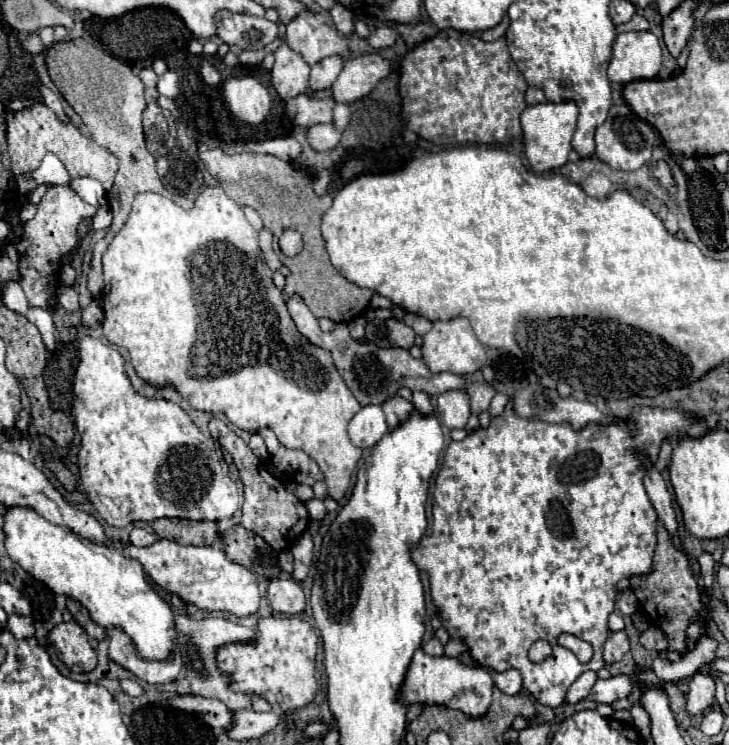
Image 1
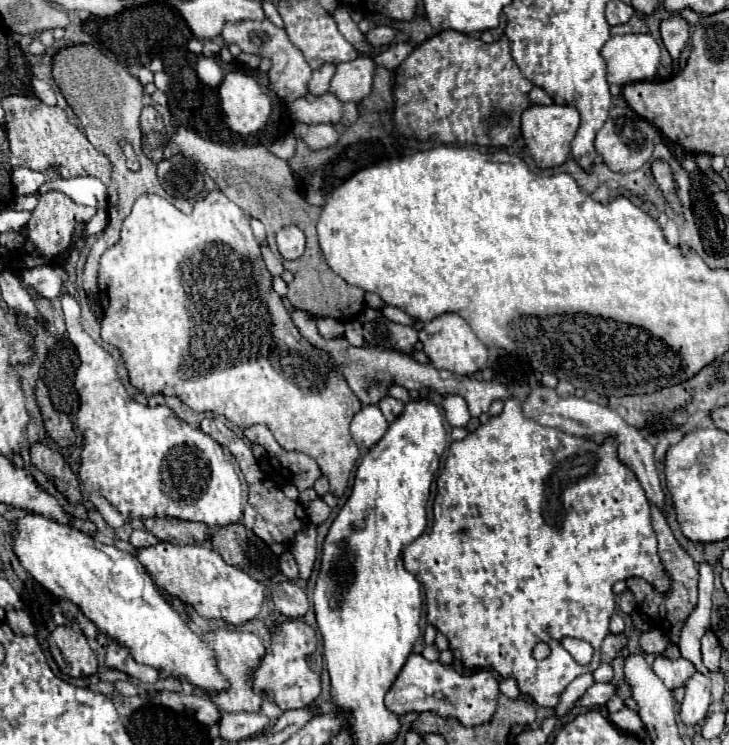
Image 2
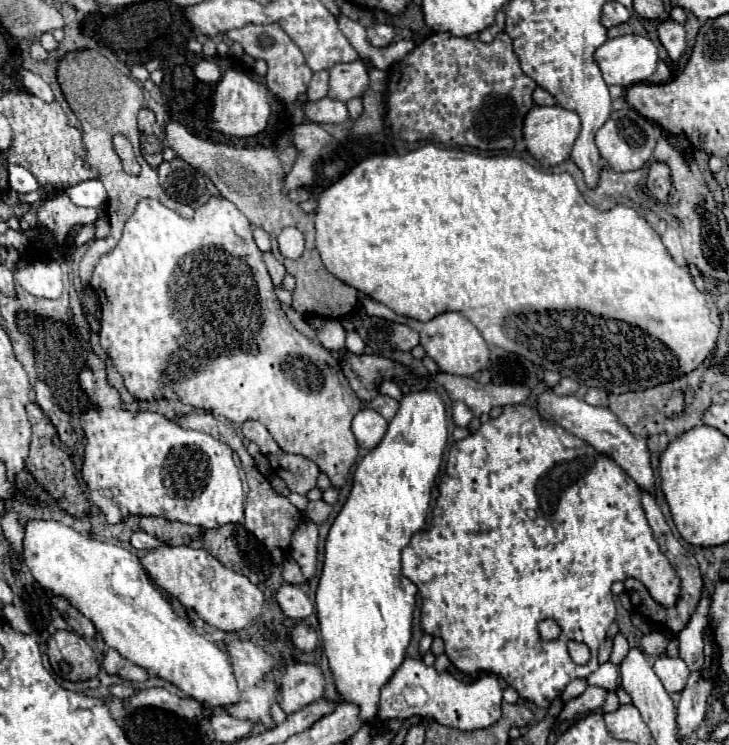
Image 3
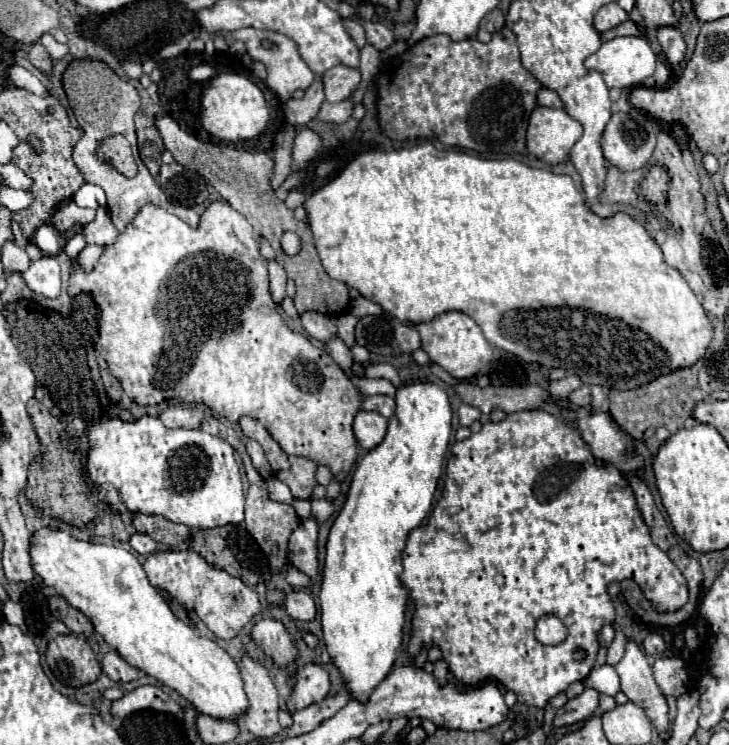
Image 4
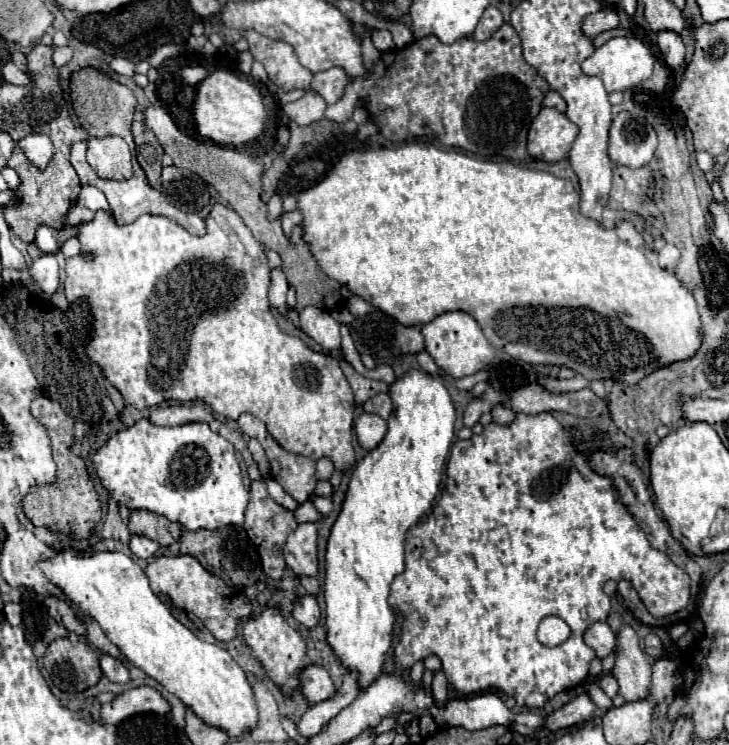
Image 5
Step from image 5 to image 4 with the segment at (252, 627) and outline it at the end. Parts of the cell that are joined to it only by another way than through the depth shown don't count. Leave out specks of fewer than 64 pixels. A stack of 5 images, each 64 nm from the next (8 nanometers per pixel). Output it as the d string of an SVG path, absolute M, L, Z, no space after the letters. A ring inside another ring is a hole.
M266 618L256 622L252 628L252 638L268 656L272 656L272 660L278 666L288 666L290 662L294 662L298 654L292 636L286 632L282 622L278 620Z

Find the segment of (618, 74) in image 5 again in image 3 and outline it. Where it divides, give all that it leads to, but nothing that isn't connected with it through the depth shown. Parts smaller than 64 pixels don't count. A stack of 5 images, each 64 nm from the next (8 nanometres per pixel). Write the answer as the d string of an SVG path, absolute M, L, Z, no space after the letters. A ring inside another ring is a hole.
M638 34L610 38L594 56L606 84L618 84L622 88L646 82L658 64L658 48L650 38Z

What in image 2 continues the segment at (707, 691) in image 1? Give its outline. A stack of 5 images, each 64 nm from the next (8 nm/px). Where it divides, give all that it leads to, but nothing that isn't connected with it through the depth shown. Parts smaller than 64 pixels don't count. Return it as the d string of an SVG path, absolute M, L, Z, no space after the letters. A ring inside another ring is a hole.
M696 672L688 682L686 682L686 694L682 700L682 708L680 708L680 716L686 724L696 724L700 720L706 718L708 714L708 706L712 702L712 694L710 694L710 680Z

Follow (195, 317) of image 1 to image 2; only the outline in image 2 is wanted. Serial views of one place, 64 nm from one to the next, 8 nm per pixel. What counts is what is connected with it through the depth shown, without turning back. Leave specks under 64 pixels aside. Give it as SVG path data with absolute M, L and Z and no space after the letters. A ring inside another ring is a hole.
M212 190L212 192L206 194L206 198L198 200L194 204L192 214L182 214L174 204L170 204L162 196L156 196L156 194L140 196L134 202L134 208L132 208L130 216L122 224L120 240L112 248L108 248L102 254L102 260L100 260L98 278L100 278L100 300L102 300L102 310L104 310L102 340L120 348L122 358L124 358L126 368L128 368L128 374L130 374L130 382L136 388L140 388L142 392L146 392L146 394L160 392L160 394L166 394L166 396L178 396L192 410L222 414L234 426L238 426L242 430L252 426L252 424L266 424L282 448L294 450L294 452L304 452L304 454L312 456L318 462L322 474L328 478L330 492L336 498L340 498L344 494L346 486L348 486L350 472L356 466L358 456L360 456L360 450L352 442L352 436L348 432L354 414L360 410L360 400L352 394L352 390L348 388L344 376L340 376L334 370L332 358L324 350L314 348L298 332L298 328L294 326L288 310L284 308L282 298L272 288L272 274L266 270L266 266L262 262L258 240L256 238L246 238L246 232L242 232L242 230L252 230L250 222L248 222L248 216L232 200L228 200L220 190ZM266 316L272 318L272 328L270 328L270 338L268 340L264 340L264 336L266 336Z

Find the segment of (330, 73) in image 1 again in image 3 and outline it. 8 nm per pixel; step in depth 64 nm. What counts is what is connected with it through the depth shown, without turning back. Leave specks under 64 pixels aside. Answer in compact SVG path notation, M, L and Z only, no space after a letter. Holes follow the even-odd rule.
M320 70L320 72L316 72L316 74L312 76L312 80L310 80L310 84L308 84L306 98L308 98L310 102L314 102L314 100L324 98L326 92L328 92L328 70Z

